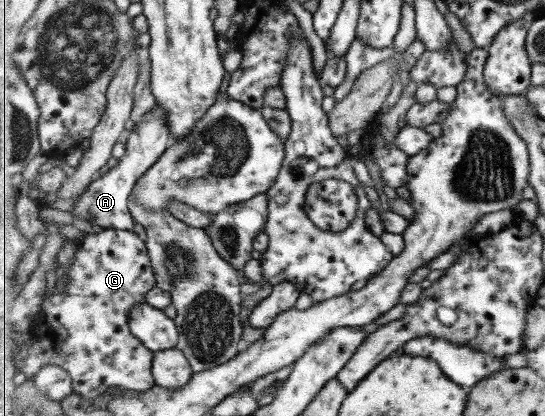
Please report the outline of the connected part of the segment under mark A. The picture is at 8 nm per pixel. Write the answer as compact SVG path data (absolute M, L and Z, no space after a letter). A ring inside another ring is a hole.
M160 104L156 105L138 124L128 125L127 135L125 135L125 155L118 160L118 163L110 169L106 174L96 178L95 182L89 189L79 197L75 202L72 214L82 220L89 221L92 225L96 224L104 229L116 230L134 230L135 218L129 209L129 198L135 188L138 180L150 168L153 167L160 157L169 149L172 141L170 125L167 122L167 114L169 112Z

